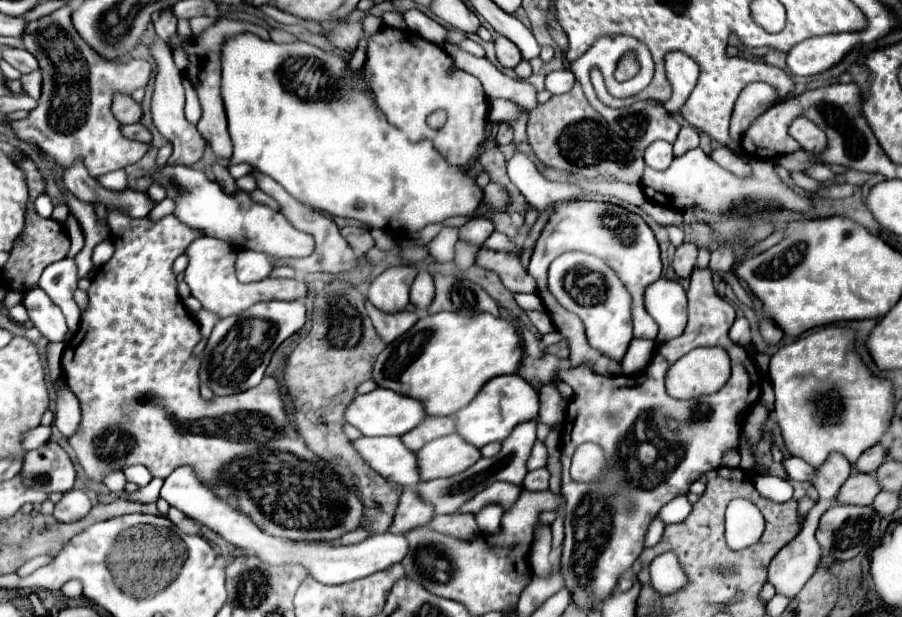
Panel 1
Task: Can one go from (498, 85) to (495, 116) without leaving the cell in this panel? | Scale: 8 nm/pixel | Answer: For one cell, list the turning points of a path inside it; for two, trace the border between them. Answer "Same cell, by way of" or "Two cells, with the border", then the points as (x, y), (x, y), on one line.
Two cells, with the border (489, 99), (503, 98), (504, 100), (510, 100), (510, 102), (518, 104), (518, 106), (521, 106), (523, 109)

